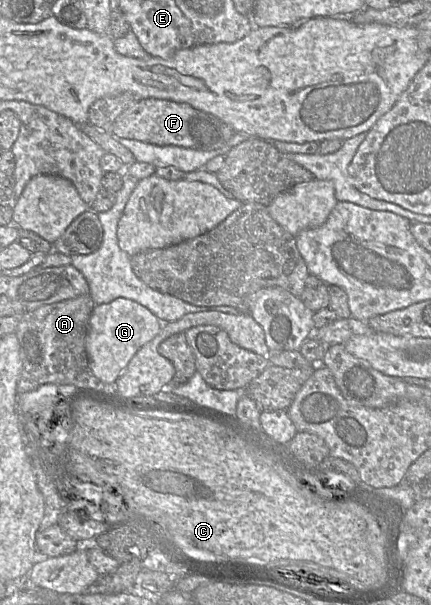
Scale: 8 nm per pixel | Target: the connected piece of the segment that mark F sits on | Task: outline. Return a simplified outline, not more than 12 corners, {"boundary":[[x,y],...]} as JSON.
{"boundary":[[147,98],[111,134],[159,146],[222,148],[235,134],[187,103]]}

